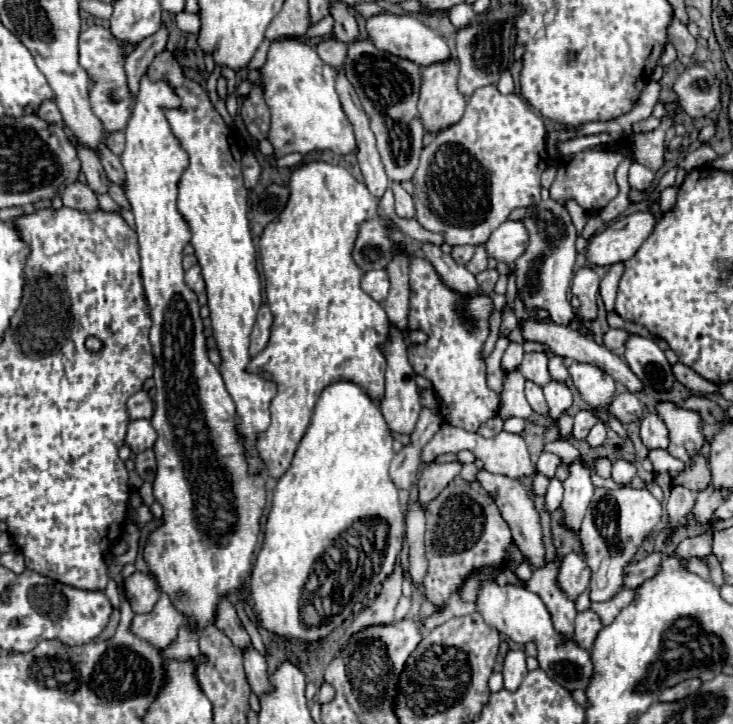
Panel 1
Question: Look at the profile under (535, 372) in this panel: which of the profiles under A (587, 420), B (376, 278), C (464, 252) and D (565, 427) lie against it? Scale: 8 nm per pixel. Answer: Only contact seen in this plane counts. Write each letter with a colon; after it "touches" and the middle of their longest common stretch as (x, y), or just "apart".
A: apart
B: apart
C: apart
D: apart

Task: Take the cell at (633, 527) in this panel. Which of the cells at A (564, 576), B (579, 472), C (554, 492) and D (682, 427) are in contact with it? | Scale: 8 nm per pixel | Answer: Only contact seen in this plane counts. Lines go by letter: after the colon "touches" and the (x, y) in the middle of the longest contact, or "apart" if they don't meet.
A: touches (589, 568)
B: touches (586, 511)
C: apart
D: apart

